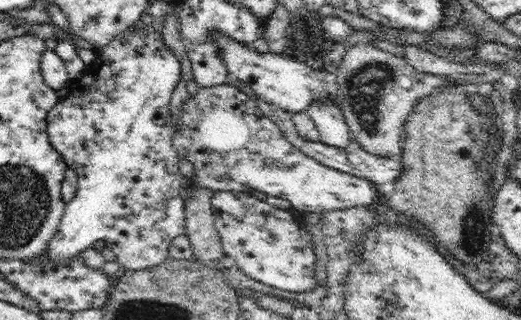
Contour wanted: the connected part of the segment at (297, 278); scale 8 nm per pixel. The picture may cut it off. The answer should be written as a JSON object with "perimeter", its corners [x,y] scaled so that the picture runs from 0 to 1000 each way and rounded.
{"perimeter":[[[415,600],[405,631],[426,781],[451,809],[451,828],[470,859],[524,900],[566,916],[589,916],[608,897],[601,744],[570,663],[520,647],[474,600]]]}

